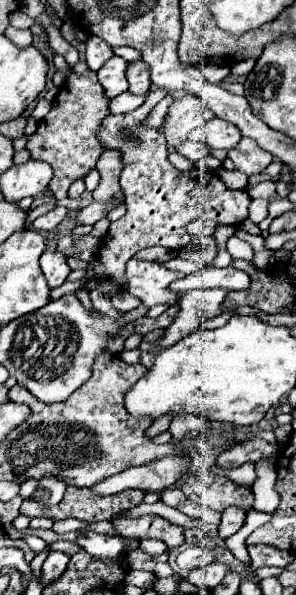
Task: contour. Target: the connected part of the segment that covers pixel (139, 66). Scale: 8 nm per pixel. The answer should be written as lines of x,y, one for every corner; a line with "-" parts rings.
143,60
129,64
127,68
127,80
129,80
129,92
137,94
137,96
145,96
151,88
151,80
149,80
149,68

